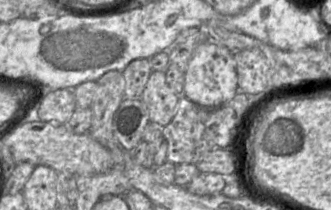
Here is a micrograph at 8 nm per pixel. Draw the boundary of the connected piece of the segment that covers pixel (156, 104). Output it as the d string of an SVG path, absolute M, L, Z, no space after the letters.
M153 71L141 96L149 121L162 127L169 124L175 116L180 96L168 85L165 72Z

